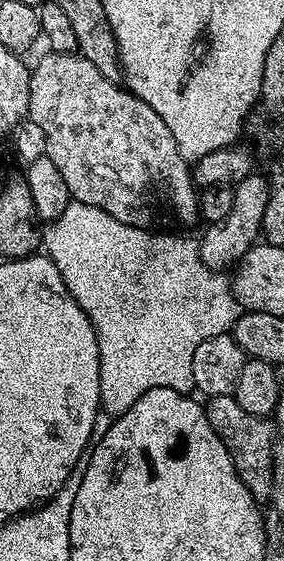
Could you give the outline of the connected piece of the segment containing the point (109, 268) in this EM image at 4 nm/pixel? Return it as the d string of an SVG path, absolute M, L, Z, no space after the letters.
M72 200L69 206L65 206L65 210L61 210L57 219L50 221L41 232L42 251L57 266L69 294L75 299L77 306L81 306L81 310L85 310L93 330L97 334L97 342L99 343L99 402L102 411L104 413L111 412L112 417L125 414L125 410L129 410L129 406L133 406L133 402L137 402L137 398L141 398L141 394L154 388L172 388L178 392L190 393L193 388L191 367L197 346L201 346L201 342L205 342L207 338L228 333L241 315L241 305L235 298L228 277L226 280L226 275L216 274L209 266L205 266L205 262L201 258L199 240L196 237L159 235L163 234L152 235L148 229L134 228L128 224L117 222L117 218L105 214L105 210L101 210L97 206L83 204L79 200Z

